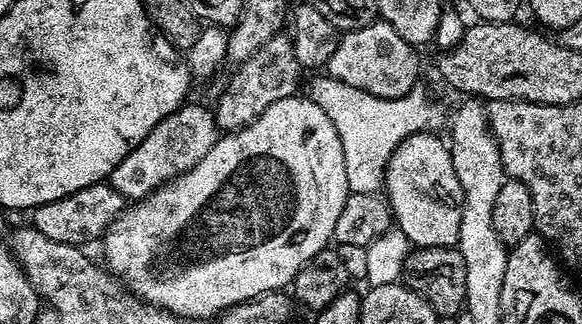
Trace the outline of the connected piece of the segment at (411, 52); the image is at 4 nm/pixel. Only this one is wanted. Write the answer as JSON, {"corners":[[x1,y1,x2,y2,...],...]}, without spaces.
{"corners":[[383,20,362,29,348,30,338,40,335,55,331,55,327,66,328,76,334,77,347,87,359,87,361,93,375,95,378,101,405,99,418,88,417,76,421,73,418,50]]}

